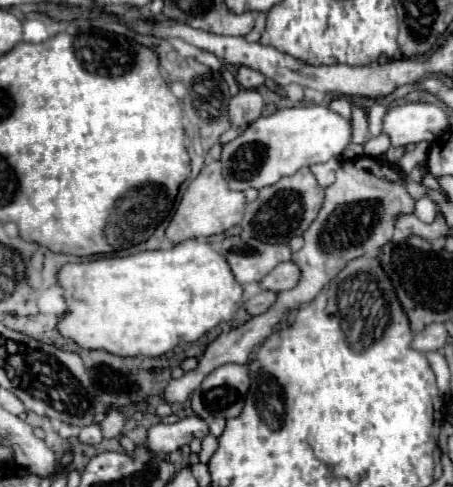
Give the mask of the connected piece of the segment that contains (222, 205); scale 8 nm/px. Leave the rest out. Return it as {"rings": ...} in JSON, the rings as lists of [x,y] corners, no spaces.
{"rings":[[[211,160],[201,168],[199,176],[187,186],[179,208],[165,230],[165,236],[173,244],[179,244],[179,242],[189,240],[189,238],[221,234],[221,232],[239,224],[239,220],[243,218],[243,208],[245,208],[243,192],[231,192],[221,176],[221,164]]]}

